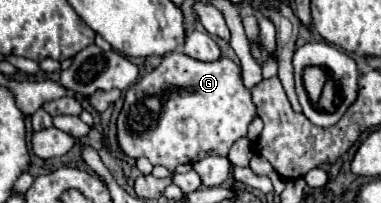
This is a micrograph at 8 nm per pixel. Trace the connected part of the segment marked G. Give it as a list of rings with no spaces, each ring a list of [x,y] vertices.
[[[170,52],[162,58],[160,66],[150,74],[132,84],[124,96],[124,106],[116,120],[116,138],[120,150],[132,158],[148,158],[154,166],[160,164],[170,172],[176,170],[178,164],[194,164],[208,154],[228,156],[230,146],[246,136],[246,128],[250,120],[256,116],[256,106],[252,102],[250,90],[244,88],[240,66],[228,58],[220,58],[216,62],[200,62],[182,52]]]

